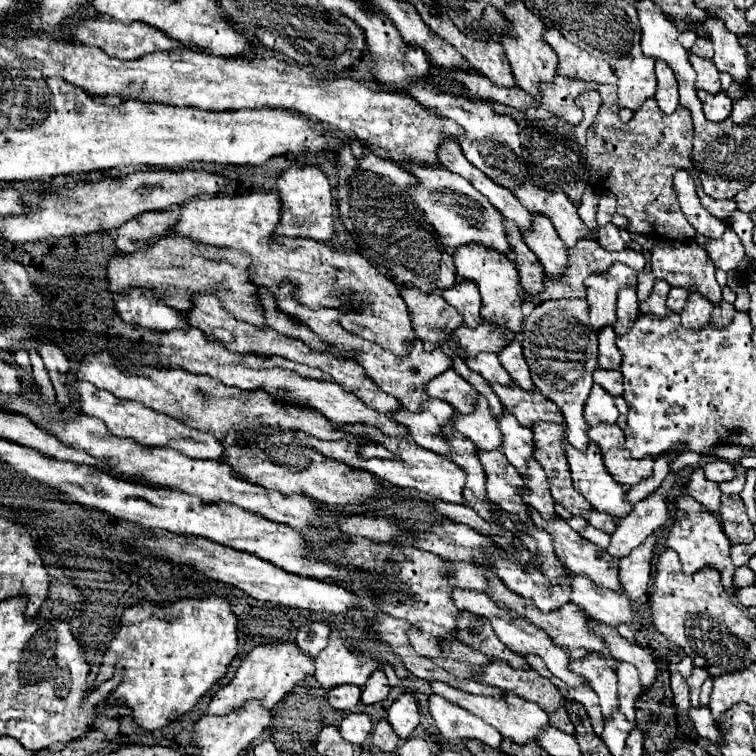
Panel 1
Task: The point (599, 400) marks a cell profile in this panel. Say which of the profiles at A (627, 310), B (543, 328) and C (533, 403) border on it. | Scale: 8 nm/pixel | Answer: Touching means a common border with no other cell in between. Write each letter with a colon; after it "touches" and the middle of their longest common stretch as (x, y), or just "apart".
A: apart
B: touches (584, 406)
C: apart

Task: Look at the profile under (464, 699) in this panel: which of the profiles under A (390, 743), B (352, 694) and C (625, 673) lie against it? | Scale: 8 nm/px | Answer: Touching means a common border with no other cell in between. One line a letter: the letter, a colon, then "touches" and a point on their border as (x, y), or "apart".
A: apart
B: apart
C: apart

